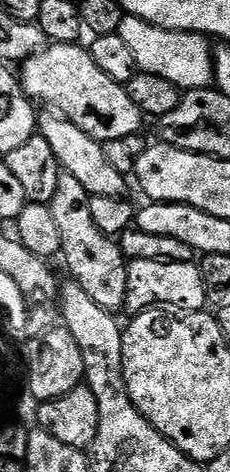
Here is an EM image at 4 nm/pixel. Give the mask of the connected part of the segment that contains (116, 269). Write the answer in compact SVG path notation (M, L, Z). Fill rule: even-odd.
M63 172L56 180L56 196L48 203L56 225L60 227L60 240L62 241L61 261L66 261L70 269L69 277L100 304L100 308L111 312L126 310L126 293L128 292L128 272L126 271L128 259L122 255L121 245L110 238L92 220L90 207L90 193L72 176Z

